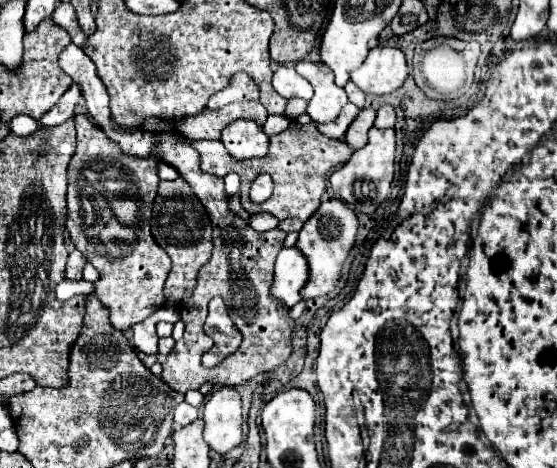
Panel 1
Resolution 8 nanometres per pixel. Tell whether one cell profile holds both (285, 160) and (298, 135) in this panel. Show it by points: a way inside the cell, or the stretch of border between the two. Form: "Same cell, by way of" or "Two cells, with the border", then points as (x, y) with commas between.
Same cell, by way of (290, 147)

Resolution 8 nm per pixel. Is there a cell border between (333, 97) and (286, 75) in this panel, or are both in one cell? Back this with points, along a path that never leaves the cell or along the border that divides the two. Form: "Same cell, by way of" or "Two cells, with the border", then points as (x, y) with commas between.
Two cells, with the border (294, 64), (296, 72), (306, 78), (313, 86), (314, 95), (308, 101)

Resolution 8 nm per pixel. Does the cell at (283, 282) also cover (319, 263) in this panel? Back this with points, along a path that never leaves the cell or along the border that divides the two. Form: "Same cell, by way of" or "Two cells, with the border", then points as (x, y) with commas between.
Two cells, with the border (295, 247), (302, 251), (304, 258), (306, 258), (306, 264), (309, 266), (309, 280), (306, 280), (306, 285), (302, 288), (301, 301)

